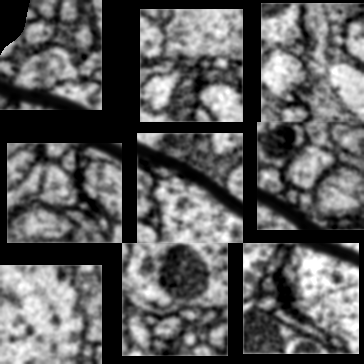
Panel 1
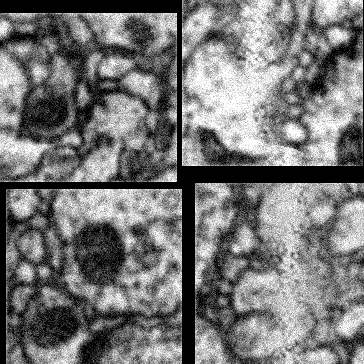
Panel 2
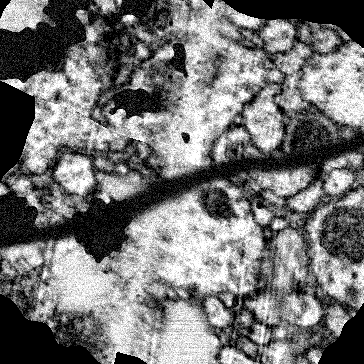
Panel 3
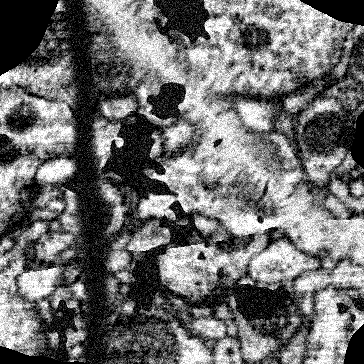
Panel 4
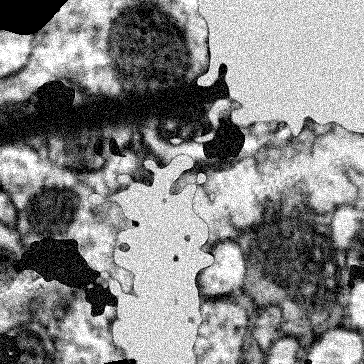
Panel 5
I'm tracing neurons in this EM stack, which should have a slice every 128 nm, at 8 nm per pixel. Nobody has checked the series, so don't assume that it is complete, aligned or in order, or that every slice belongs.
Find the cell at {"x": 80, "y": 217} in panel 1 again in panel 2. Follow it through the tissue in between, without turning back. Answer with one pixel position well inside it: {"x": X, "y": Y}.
{"x": 50, "y": 111}

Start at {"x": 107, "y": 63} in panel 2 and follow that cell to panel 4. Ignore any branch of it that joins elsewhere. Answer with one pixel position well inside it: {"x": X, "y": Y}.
{"x": 214, "y": 328}

